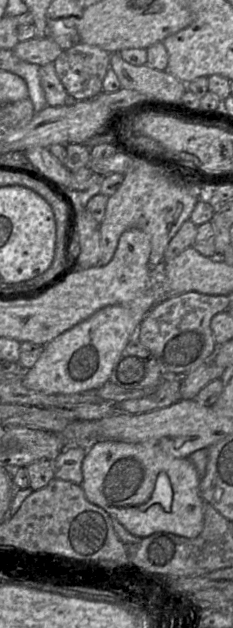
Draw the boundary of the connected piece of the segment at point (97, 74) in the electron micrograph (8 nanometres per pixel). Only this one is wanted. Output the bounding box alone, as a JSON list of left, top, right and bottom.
[53,42,111,100]

